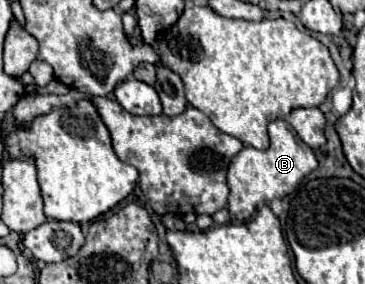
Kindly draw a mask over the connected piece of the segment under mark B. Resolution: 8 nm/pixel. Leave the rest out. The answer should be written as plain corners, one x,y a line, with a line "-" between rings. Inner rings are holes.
283,119
271,121
268,132
270,132
269,149
259,151
255,147
243,147
231,159
229,169
227,169
227,187
229,187
227,209
239,221
249,219
261,203
281,199
287,193
294,192
301,183
301,179
317,167
317,159
313,151
299,139
295,129
291,129
287,121

